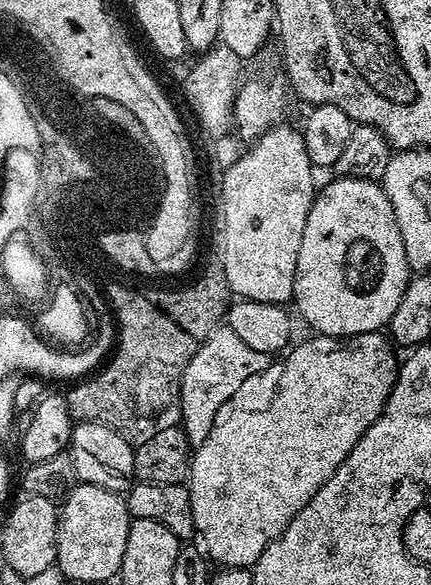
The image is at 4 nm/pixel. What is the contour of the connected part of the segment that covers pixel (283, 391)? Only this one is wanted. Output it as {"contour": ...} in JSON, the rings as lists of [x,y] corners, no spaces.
{"contour":[[[370,331],[346,337],[315,333],[310,337],[312,339],[307,339],[304,343],[297,344],[298,342],[296,342],[286,354],[272,361],[264,371],[253,373],[247,381],[242,382],[241,387],[217,410],[212,428],[209,430],[209,435],[205,437],[205,441],[194,448],[189,472],[193,521],[198,538],[200,540],[203,538],[202,550],[208,560],[220,568],[254,568],[261,553],[265,553],[265,549],[277,537],[281,537],[281,533],[287,528],[289,521],[293,521],[293,517],[297,517],[297,513],[301,513],[301,509],[305,509],[305,505],[311,500],[313,493],[317,493],[317,489],[321,489],[321,485],[325,485],[325,481],[329,481],[329,477],[333,477],[333,473],[337,473],[341,461],[345,461],[345,457],[349,457],[349,453],[353,453],[353,445],[357,445],[357,441],[361,441],[361,437],[367,432],[369,425],[373,425],[373,421],[377,421],[377,417],[383,413],[383,407],[387,403],[395,379],[399,376],[400,360],[395,359],[396,344],[383,331]]]}

